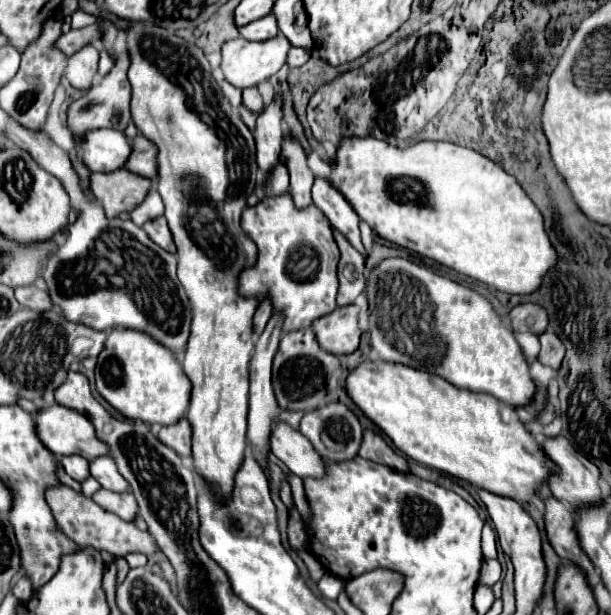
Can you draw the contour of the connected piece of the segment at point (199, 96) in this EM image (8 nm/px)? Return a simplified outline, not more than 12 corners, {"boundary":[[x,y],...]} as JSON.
{"boundary":[[124,30],[192,304],[196,472],[246,450],[256,144],[200,48]]}

